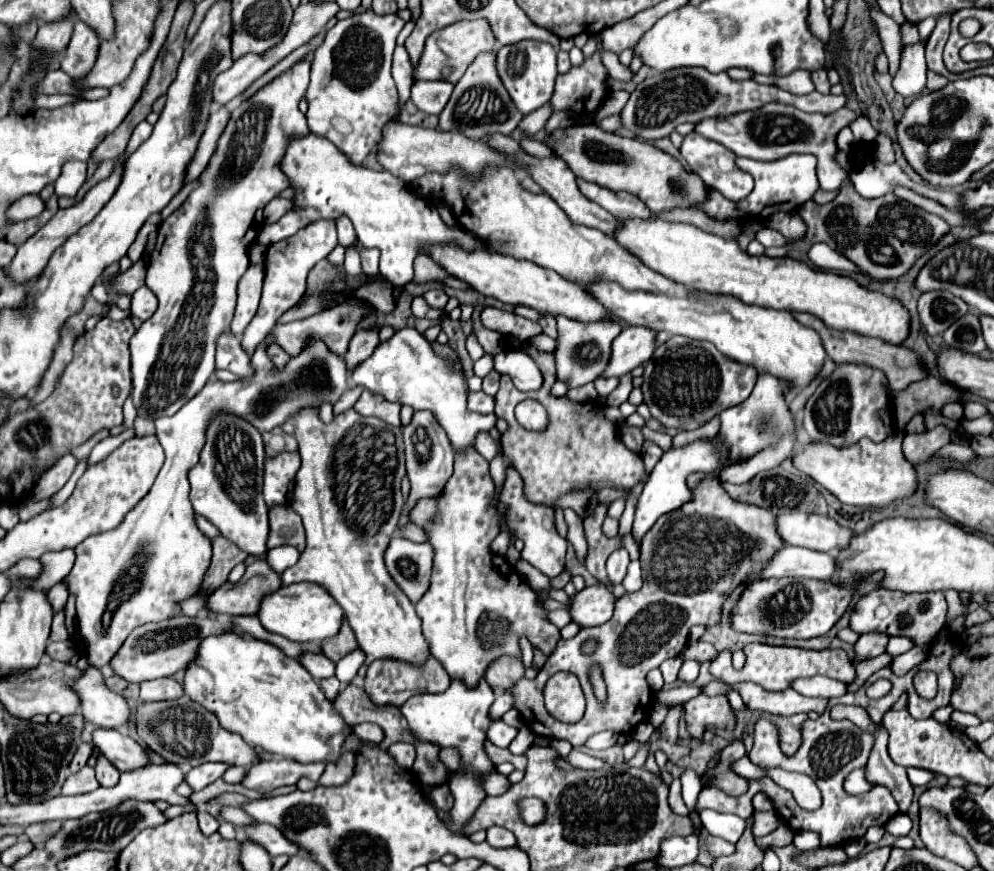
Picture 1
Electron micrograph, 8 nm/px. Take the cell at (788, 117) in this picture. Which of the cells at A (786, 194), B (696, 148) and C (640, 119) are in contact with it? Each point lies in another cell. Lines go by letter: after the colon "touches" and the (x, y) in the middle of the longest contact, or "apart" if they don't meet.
A: touches (785, 157)
B: touches (716, 141)
C: touches (754, 109)

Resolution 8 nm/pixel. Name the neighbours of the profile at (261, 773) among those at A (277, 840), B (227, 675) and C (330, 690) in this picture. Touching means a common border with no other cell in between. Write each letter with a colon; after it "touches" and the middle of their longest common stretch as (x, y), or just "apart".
A: apart
B: touches (299, 761)
C: apart

